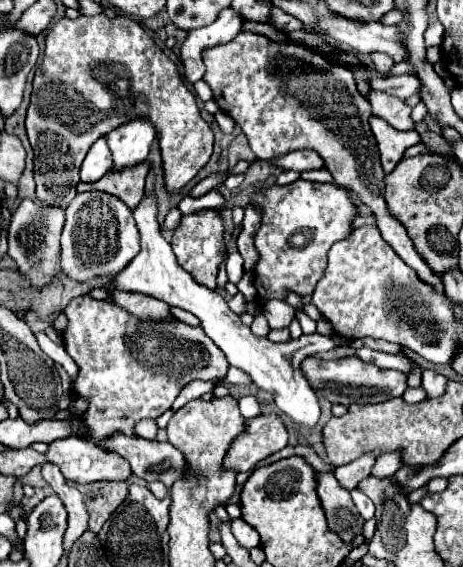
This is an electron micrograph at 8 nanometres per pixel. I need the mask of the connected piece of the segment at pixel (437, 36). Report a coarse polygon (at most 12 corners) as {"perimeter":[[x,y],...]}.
{"perimeter":[[437,23],[427,27],[425,45],[441,45],[443,25]]}

